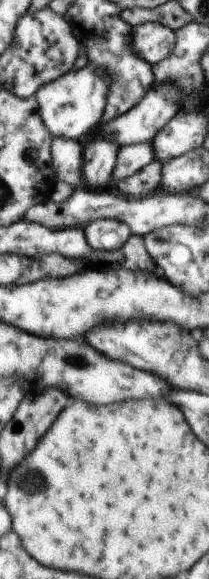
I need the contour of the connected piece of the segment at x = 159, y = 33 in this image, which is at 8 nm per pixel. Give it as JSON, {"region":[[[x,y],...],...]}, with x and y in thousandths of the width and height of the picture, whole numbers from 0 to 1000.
{"region":[[[694,38],[646,47],[641,83],[699,107],[732,112],[794,104],[842,83],[847,52],[775,40]]]}

